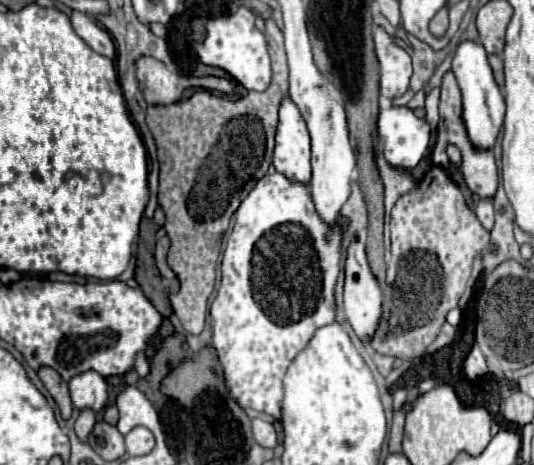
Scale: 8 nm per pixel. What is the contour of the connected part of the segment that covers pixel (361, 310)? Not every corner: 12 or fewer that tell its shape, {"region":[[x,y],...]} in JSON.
{"region":[[349,245],[345,315],[369,345],[381,323],[383,293],[365,245]]}

